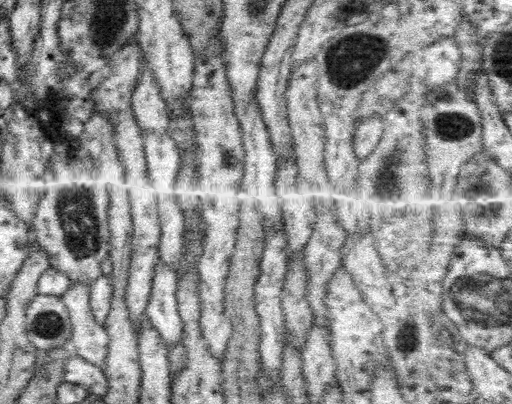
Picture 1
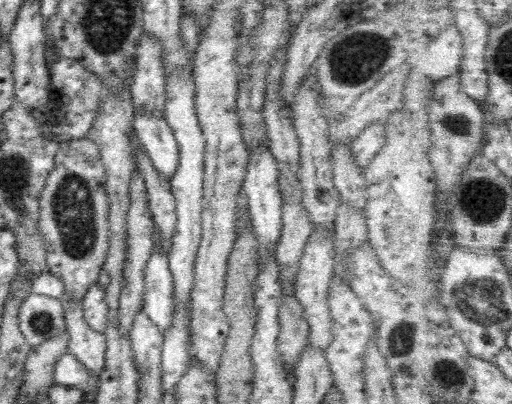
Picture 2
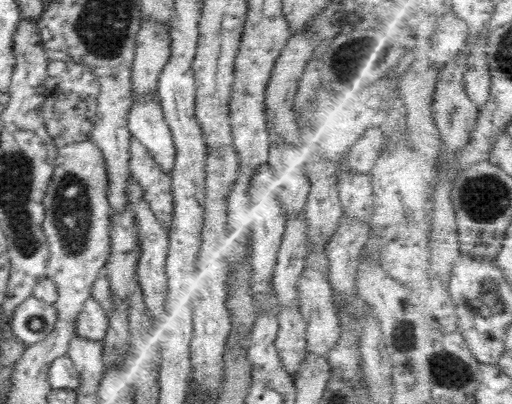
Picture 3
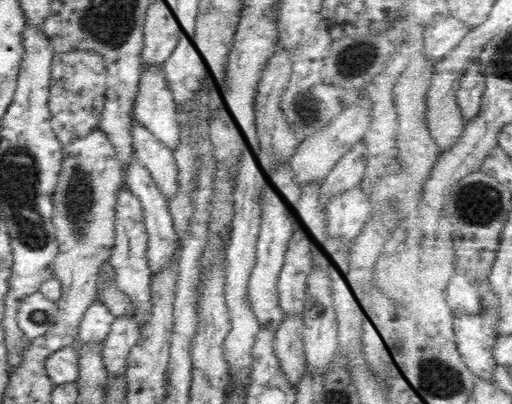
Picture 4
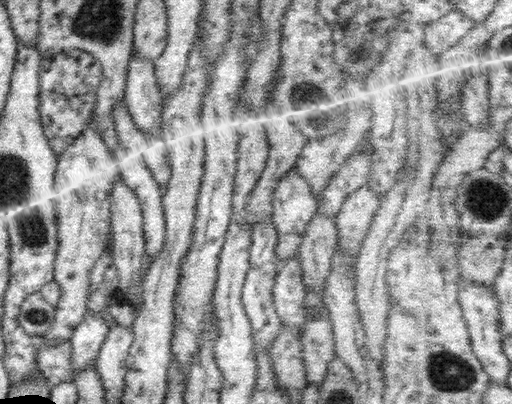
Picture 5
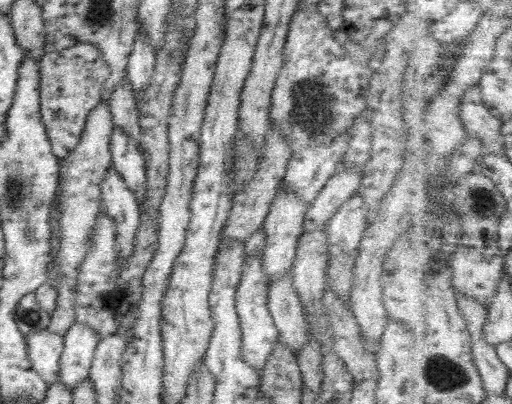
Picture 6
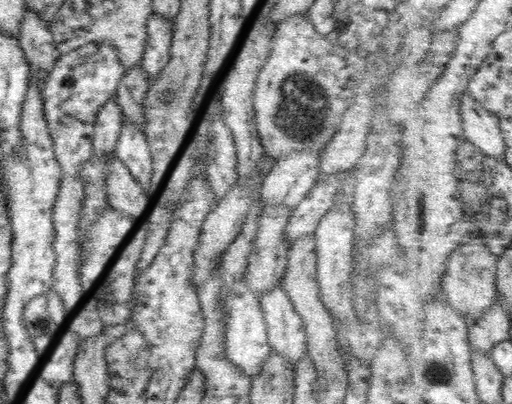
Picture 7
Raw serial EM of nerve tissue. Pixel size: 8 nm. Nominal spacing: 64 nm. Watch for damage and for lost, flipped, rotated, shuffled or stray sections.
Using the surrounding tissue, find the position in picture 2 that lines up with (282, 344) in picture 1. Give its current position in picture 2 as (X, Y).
(279, 344)

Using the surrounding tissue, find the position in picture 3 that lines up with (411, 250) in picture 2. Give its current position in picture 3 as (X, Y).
(413, 247)

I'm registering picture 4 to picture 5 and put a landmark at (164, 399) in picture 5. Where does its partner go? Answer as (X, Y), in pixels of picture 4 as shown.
(166, 396)

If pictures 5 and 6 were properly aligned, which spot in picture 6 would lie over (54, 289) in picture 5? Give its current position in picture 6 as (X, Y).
(50, 290)

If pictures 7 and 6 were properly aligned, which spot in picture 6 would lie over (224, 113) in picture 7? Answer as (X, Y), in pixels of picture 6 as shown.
(238, 120)

